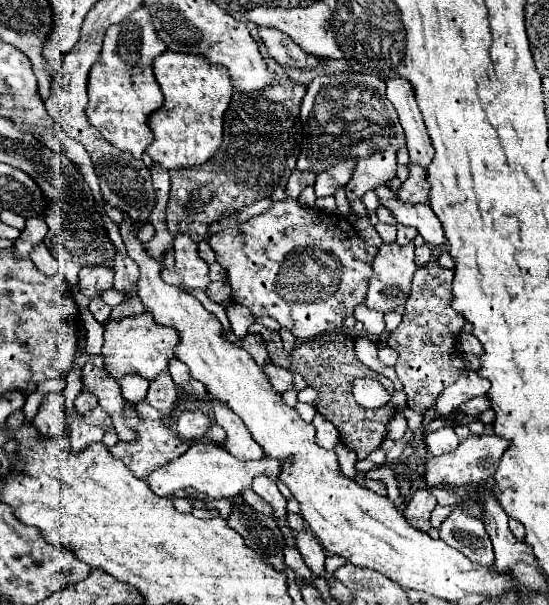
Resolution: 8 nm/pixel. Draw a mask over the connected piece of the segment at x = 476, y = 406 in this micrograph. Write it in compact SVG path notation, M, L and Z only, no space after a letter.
M483 395L483 397L473 397L473 399L469 399L461 409L463 409L467 415L479 415L479 413L483 413L483 411L489 409L489 397L487 397L487 395Z

